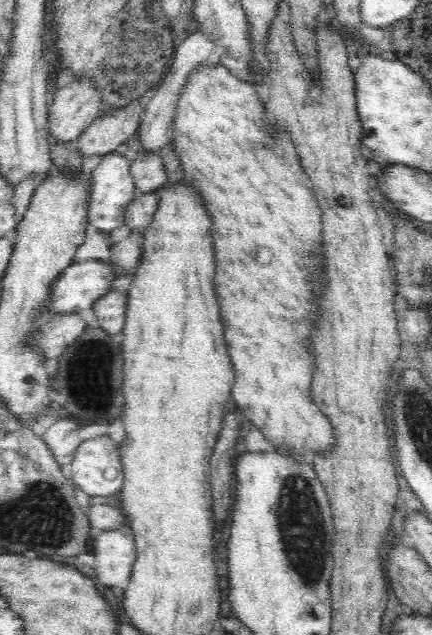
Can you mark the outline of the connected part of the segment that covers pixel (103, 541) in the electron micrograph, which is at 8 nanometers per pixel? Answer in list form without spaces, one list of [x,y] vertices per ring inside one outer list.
[[[125,529],[102,532],[91,539],[90,553],[95,557],[96,580],[125,590],[135,562],[133,535]]]

